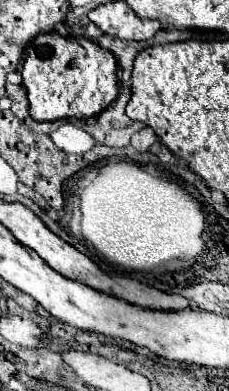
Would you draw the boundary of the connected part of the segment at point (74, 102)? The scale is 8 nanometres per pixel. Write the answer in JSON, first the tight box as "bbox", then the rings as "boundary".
{"bbox":[21,33,119,121],"boundary":[[[57,33],[37,35],[21,67],[23,85],[27,87],[31,103],[31,117],[35,121],[57,121],[67,117],[87,119],[101,113],[119,93],[115,71],[115,55],[91,39],[61,37]]]}

